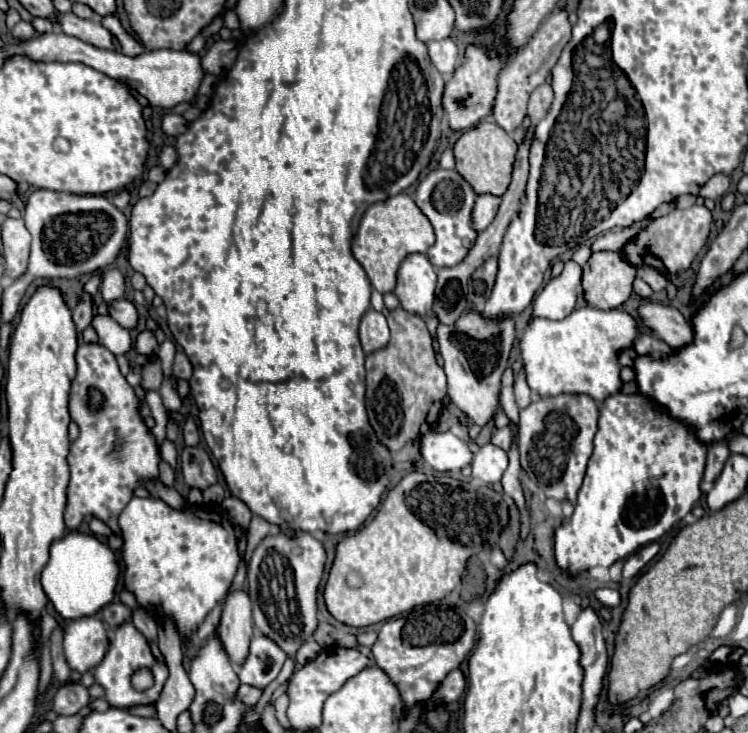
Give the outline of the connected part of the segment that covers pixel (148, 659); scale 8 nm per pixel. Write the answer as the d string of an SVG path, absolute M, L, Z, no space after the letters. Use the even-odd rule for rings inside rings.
M125 622L113 632L111 642L109 642L109 650L107 650L105 658L101 660L101 664L93 668L93 676L95 676L95 682L105 688L105 700L113 708L133 708L133 706L155 704L157 702L157 698L163 690L163 684L169 676L169 670L167 670L165 662L161 662L153 656L147 638L133 626L133 622ZM141 668L149 668L153 672L153 686L149 690L137 692L131 684L131 676Z

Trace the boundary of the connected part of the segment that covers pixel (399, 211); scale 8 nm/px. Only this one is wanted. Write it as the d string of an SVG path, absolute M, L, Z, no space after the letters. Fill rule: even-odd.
M397 194L383 202L375 202L365 210L359 222L359 230L351 240L351 252L367 272L371 286L381 294L385 294L395 288L397 270L403 258L413 252L425 254L433 242L435 242L433 228L429 220L423 216L423 212L417 208L413 198L407 194Z

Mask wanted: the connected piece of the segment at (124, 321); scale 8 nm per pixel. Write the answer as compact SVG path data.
M115 300L109 304L109 316L121 324L125 330L133 330L137 328L137 320L139 320L139 314L137 314L137 308L129 302L129 300Z

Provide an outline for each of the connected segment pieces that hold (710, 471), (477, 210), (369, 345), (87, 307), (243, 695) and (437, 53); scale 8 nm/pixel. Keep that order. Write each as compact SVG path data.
M719 442L719 444L709 446L703 480L705 480L705 482L713 482L713 480L719 476L719 472L723 470L723 464L725 464L727 458L729 458L729 448L727 448L725 442Z
M479 194L475 198L475 206L471 212L471 226L475 232L483 232L493 222L499 202L501 202L501 198L491 196L491 194Z
M369 308L361 318L359 338L361 338L361 346L363 346L365 354L383 348L389 340L389 328L387 328L385 316L381 312Z
M83 292L79 304L73 308L73 320L75 320L77 328L79 328L79 332L83 332L91 324L93 316L95 316L95 312L93 312L93 296Z
M241 684L241 686L239 686L239 698L241 698L245 704L257 704L259 698L261 698L261 694L263 694L261 688L247 686L247 684Z
M451 38L445 40L431 40L427 42L429 48L429 58L435 64L435 68L447 76L455 70L457 66L457 44Z

